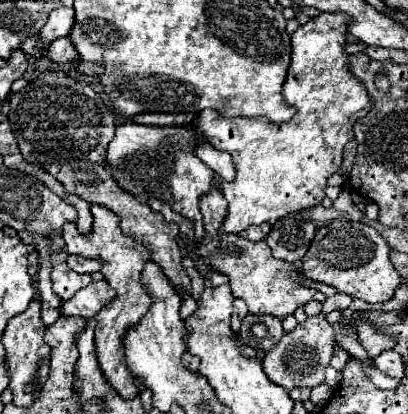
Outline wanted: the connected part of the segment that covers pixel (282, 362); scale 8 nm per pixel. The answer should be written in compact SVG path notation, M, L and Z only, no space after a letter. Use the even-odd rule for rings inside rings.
M323 313L307 317L305 323L297 325L293 333L283 335L283 339L263 357L263 371L265 375L279 387L291 391L293 387L315 387L323 377L323 369L329 365L333 355L333 329L327 323Z

